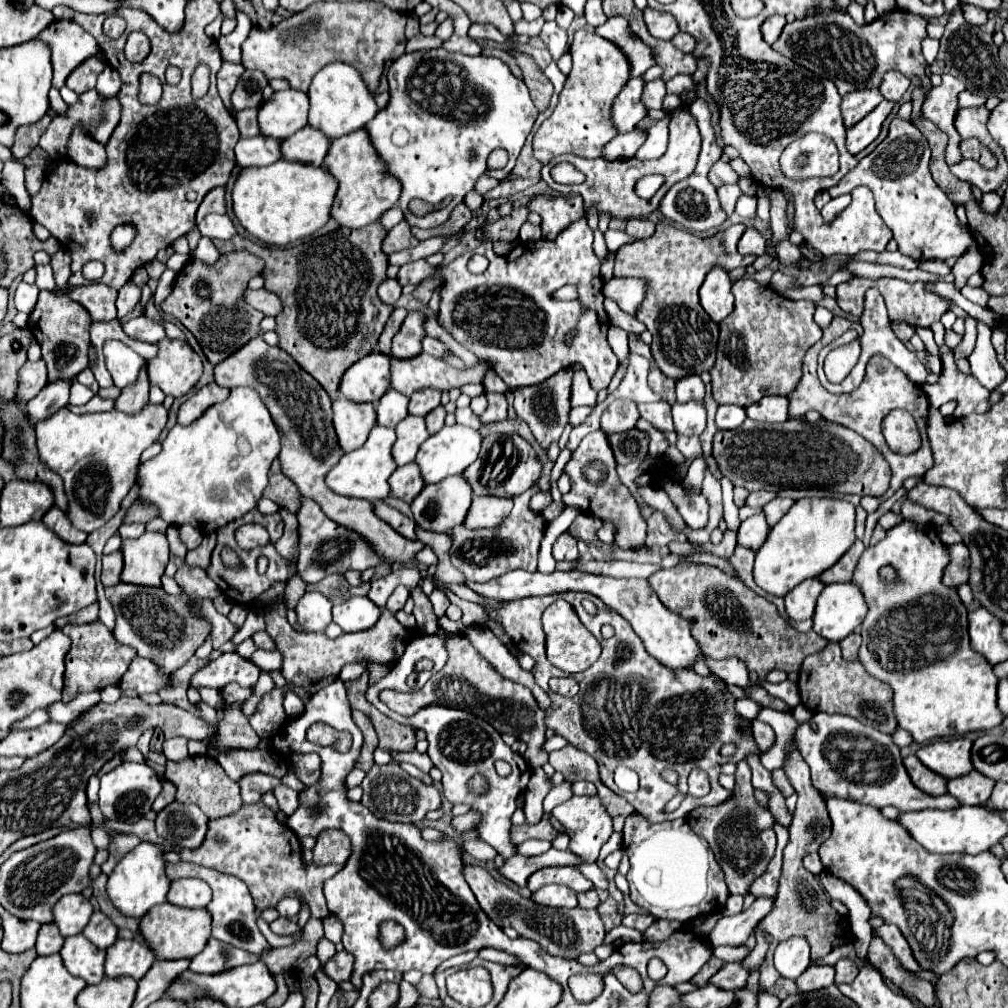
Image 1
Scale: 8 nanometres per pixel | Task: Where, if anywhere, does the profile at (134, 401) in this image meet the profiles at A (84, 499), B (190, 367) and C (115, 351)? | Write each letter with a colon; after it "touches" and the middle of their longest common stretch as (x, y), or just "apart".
A: touches (130, 413)
B: touches (147, 376)
C: touches (136, 379)

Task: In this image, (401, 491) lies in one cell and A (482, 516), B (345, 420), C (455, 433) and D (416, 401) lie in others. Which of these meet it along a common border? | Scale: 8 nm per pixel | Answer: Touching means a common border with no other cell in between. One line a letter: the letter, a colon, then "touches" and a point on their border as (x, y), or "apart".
A: apart
B: apart
C: touches (420, 472)
D: apart

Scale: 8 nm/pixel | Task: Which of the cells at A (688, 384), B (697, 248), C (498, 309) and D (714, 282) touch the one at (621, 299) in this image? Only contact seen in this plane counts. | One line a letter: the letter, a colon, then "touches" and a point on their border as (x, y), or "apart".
A: apart
B: touches (645, 288)
C: touches (602, 289)
D: apart

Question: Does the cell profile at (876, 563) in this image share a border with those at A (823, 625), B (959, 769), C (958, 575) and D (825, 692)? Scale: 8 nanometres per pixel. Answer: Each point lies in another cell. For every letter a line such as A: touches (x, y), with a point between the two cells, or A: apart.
A: touches (863, 599)
B: touches (943, 738)
C: touches (944, 569)
D: touches (887, 685)

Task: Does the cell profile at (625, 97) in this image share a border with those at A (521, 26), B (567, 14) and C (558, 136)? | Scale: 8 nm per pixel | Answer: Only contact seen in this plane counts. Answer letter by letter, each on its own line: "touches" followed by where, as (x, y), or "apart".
A: apart
B: apart
C: touches (610, 107)

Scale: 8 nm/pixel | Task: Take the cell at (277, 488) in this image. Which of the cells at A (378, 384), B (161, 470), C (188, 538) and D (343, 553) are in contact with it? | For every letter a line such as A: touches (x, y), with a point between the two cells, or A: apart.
A: apart
B: touches (267, 476)
C: apart
D: touches (299, 504)

